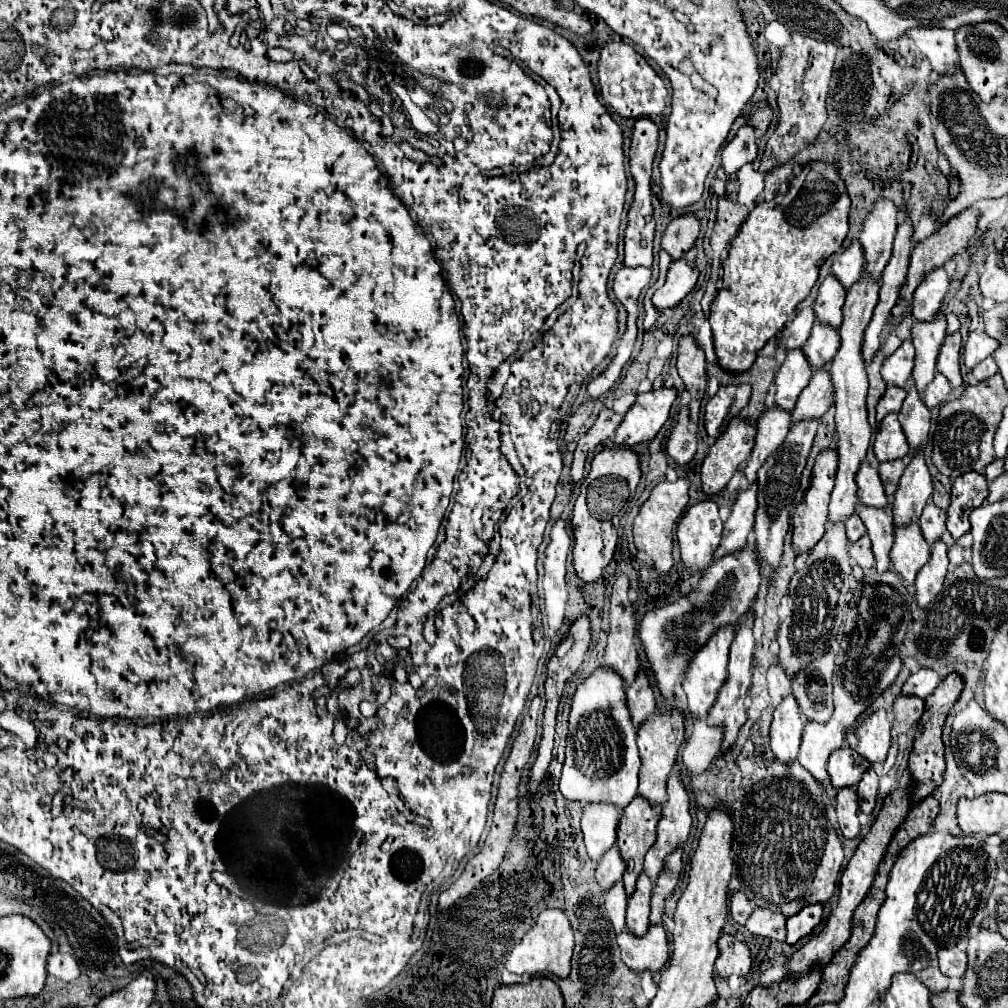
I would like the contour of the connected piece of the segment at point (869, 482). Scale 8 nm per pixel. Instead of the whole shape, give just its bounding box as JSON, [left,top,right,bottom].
[855,462,887,506]

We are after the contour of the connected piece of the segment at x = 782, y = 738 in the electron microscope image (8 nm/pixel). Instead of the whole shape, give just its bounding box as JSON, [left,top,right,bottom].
[771,694,803,762]

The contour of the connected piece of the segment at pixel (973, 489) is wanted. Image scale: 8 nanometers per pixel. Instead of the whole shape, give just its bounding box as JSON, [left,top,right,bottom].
[947,472,987,540]

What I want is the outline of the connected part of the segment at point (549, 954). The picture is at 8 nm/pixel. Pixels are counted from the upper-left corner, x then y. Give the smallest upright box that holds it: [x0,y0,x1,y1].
[505,910,573,978]

